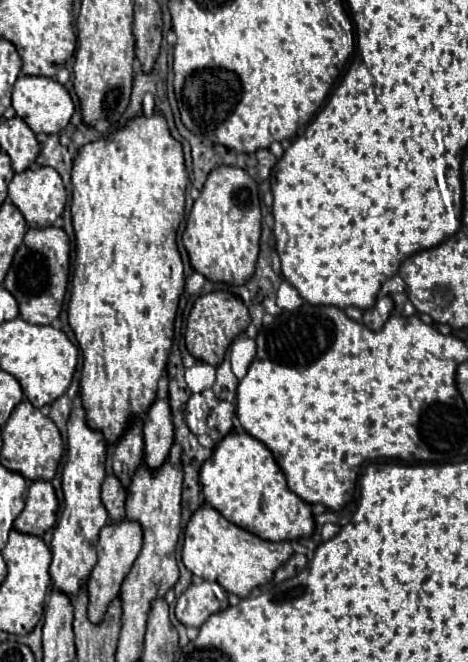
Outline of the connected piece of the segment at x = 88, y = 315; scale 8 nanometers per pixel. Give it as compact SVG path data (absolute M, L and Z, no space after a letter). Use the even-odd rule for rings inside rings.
M156 112L148 118L144 114L134 116L126 120L124 128L110 132L104 138L98 138L90 144L84 144L72 166L72 226L76 236L76 258L74 258L74 278L72 278L72 296L68 304L68 318L70 326L76 334L76 340L82 348L84 356L84 368L82 368L82 380L80 380L80 396L82 404L88 414L88 426L94 430L100 430L108 442L116 442L120 434L128 428L128 422L138 416L140 412L148 410L148 406L156 400L156 386L158 380L166 368L168 352L172 346L172 328L174 328L174 316L180 300L180 294L184 292L184 270L182 270L182 256L176 246L176 230L184 218L184 192L188 186L188 170L184 164L184 152L182 144L172 138L168 122L162 112Z

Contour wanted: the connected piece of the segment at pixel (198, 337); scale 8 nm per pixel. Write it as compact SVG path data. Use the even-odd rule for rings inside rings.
M216 290L216 292L210 292L210 294L202 294L194 302L192 312L188 316L186 334L184 334L186 348L194 358L208 362L212 366L218 366L224 360L228 346L236 340L236 336L240 336L248 328L248 324L250 324L248 308L232 292Z

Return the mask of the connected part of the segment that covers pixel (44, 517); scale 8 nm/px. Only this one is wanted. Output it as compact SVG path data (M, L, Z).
M34 480L28 488L26 506L14 520L14 528L26 534L42 536L56 522L58 500L48 480Z

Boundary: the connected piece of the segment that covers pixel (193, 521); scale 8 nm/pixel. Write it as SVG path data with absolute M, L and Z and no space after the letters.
M202 506L192 514L186 534L184 534L184 548L182 548L182 562L184 566L208 580L218 582L224 586L226 592L236 594L238 598L246 598L254 588L262 588L264 584L272 582L274 572L294 554L290 542L268 542L262 540L236 524L222 518L220 512L212 510L210 506Z

